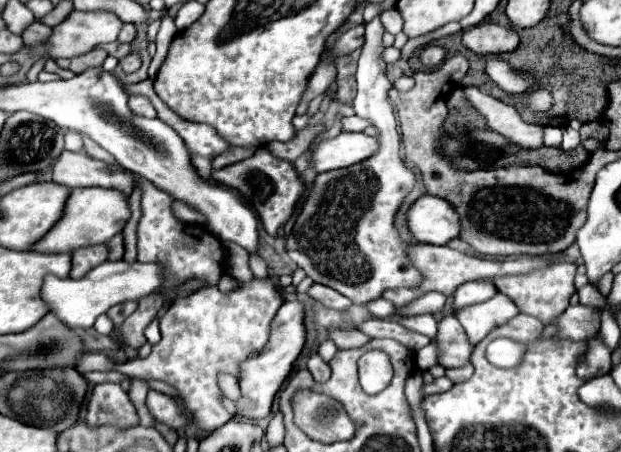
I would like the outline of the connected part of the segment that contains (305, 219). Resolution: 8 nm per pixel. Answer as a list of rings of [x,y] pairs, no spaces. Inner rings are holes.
[[[379,17],[365,25],[365,45],[361,47],[359,69],[355,75],[357,95],[353,101],[355,115],[371,121],[371,125],[379,129],[379,149],[369,161],[317,175],[291,235],[285,237],[289,257],[307,273],[307,277],[339,291],[353,303],[379,299],[385,289],[413,287],[421,279],[405,257],[407,243],[399,239],[393,227],[397,209],[415,185],[415,175],[399,157],[397,121],[393,107],[387,101],[391,83],[385,77],[387,63],[381,59],[383,33],[385,29]]]

